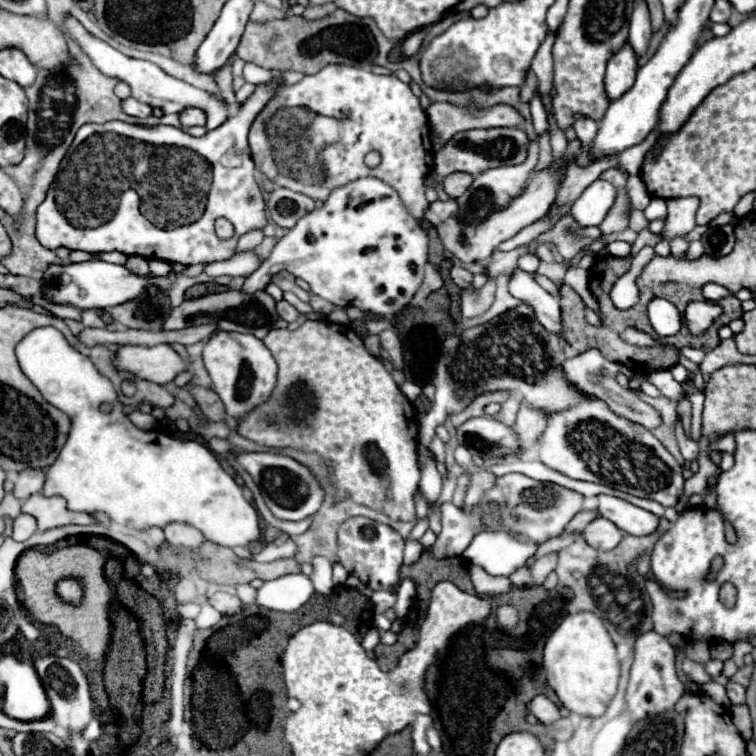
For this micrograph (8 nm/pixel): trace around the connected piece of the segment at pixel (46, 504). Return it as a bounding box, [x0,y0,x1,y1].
[22,493,92,533]

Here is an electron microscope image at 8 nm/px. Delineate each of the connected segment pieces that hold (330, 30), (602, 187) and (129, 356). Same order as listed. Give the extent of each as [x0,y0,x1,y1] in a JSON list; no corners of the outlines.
[[236,9,376,73],[570,179,618,227],[114,345,190,385]]

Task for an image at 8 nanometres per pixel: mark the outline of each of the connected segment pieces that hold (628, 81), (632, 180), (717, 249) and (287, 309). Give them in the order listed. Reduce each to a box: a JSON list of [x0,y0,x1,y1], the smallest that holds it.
[[604,43,636,101],[628,175,650,209],[702,225,734,257],[276,301,300,323]]

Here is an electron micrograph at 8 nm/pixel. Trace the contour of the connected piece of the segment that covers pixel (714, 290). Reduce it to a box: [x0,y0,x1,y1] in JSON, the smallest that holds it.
[702,283,730,301]

